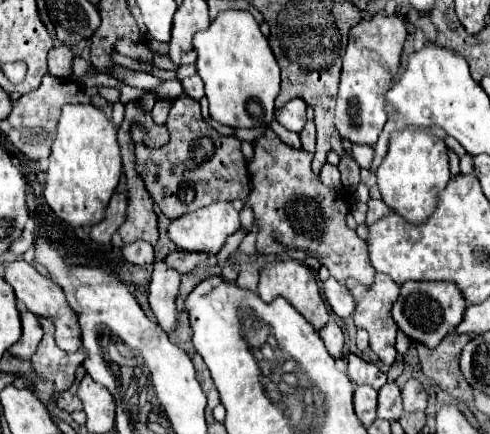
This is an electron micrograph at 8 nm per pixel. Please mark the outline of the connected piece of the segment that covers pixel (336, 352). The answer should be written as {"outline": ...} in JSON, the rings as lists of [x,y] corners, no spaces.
{"outline":[[[329,321],[329,325],[325,325],[325,329],[321,329],[319,335],[325,341],[329,353],[335,359],[343,359],[343,343],[345,343],[345,337],[343,337],[341,327],[335,321]]]}

